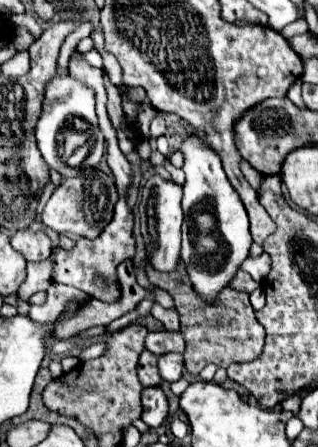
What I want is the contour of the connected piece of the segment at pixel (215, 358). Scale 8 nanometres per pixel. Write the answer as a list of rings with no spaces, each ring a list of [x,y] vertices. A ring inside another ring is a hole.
[[[146,259],[144,271],[152,285],[166,289],[174,297],[174,305],[180,313],[180,331],[186,339],[184,363],[192,375],[198,375],[208,363],[228,367],[232,363],[254,361],[262,353],[266,332],[254,317],[248,293],[226,287],[218,293],[218,303],[202,303],[202,299],[198,299],[196,291],[190,287],[190,279],[186,275],[186,267],[182,267],[182,261],[178,261],[178,267],[174,271],[162,273],[154,271],[154,267],[150,267],[150,259]]]

